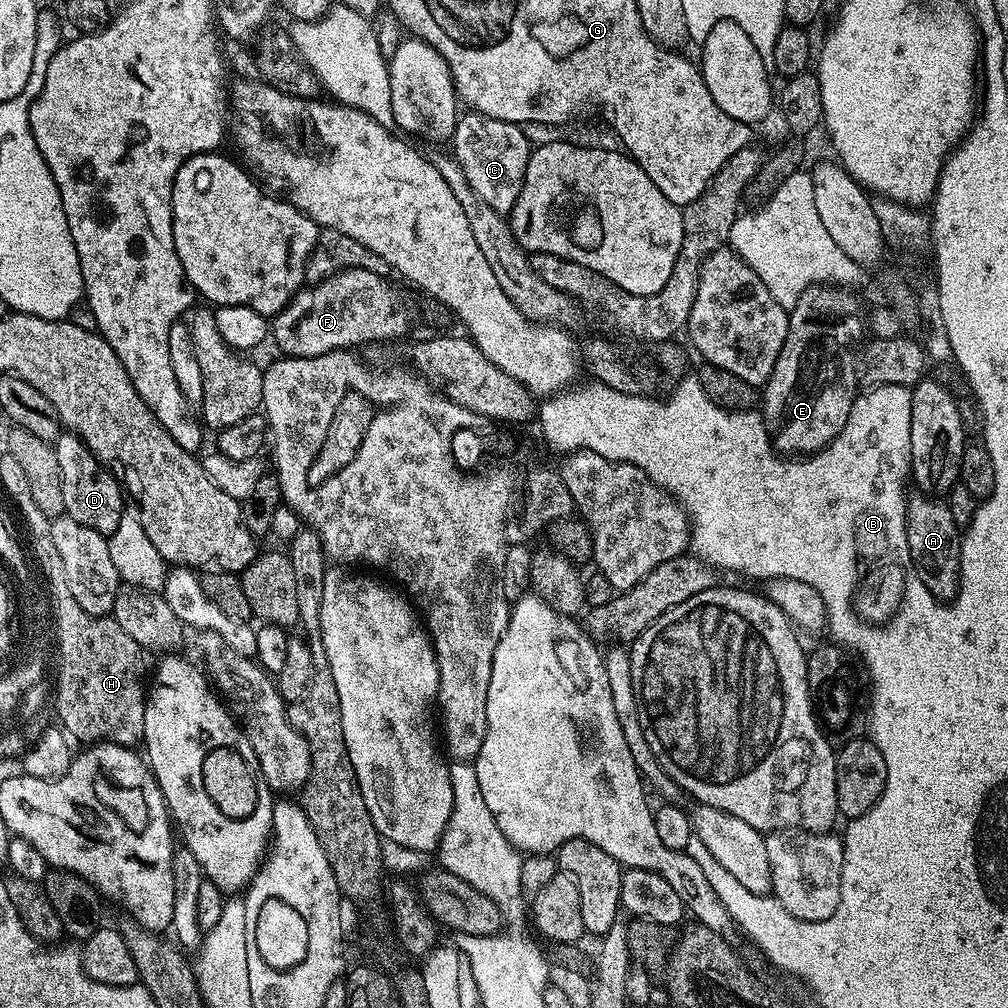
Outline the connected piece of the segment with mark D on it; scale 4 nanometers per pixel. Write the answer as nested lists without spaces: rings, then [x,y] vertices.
[[[61,434],[56,437],[54,447],[61,470],[66,515],[74,518],[74,522],[82,522],[82,526],[90,526],[90,530],[98,530],[103,536],[109,537],[126,515],[126,496],[120,481],[97,460],[79,436]]]

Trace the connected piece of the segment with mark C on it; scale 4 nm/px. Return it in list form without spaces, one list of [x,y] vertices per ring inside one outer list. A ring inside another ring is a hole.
[[[475,110],[461,115],[457,122],[456,133],[450,141],[451,147],[456,147],[454,158],[466,174],[466,182],[490,206],[490,210],[501,214],[511,213],[518,202],[518,194],[522,190],[522,182],[526,174],[530,143],[523,127],[510,122],[502,122],[498,118],[483,116]]]

